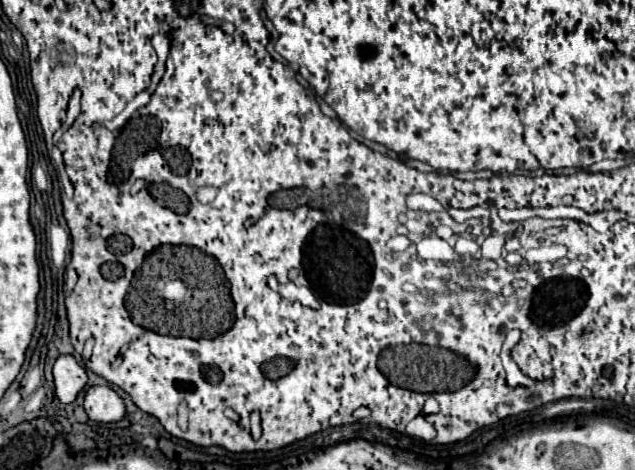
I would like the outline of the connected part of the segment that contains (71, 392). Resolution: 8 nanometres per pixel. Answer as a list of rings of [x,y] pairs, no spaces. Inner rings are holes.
[[[61,355],[53,365],[55,391],[61,403],[73,403],[79,391],[87,385],[87,373],[71,355]]]

